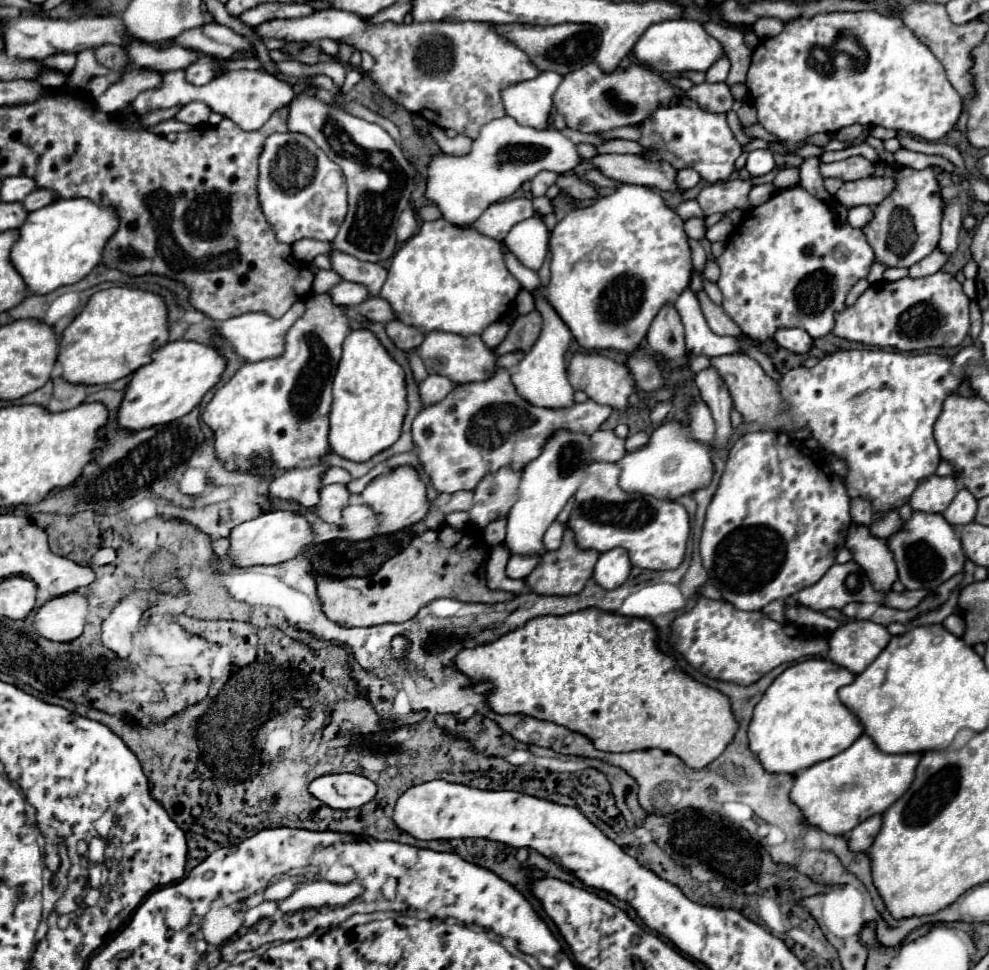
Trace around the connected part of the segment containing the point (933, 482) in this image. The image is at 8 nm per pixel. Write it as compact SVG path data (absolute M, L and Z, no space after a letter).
M931 475L915 489L915 495L911 497L911 507L923 513L943 513L957 495L957 491L959 485L955 477Z

